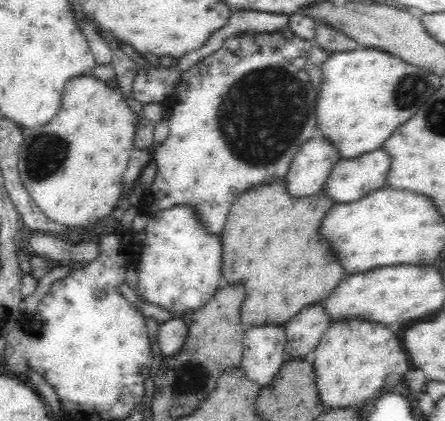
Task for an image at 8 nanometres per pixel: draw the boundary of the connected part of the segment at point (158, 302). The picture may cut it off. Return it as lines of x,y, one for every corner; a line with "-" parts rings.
188,208
159,210
146,224
144,232
141,256
137,266
133,267
137,276
135,276
135,291
132,292
136,292
143,302
153,304
173,317
187,316
203,308
222,285
219,236
212,238
204,234

